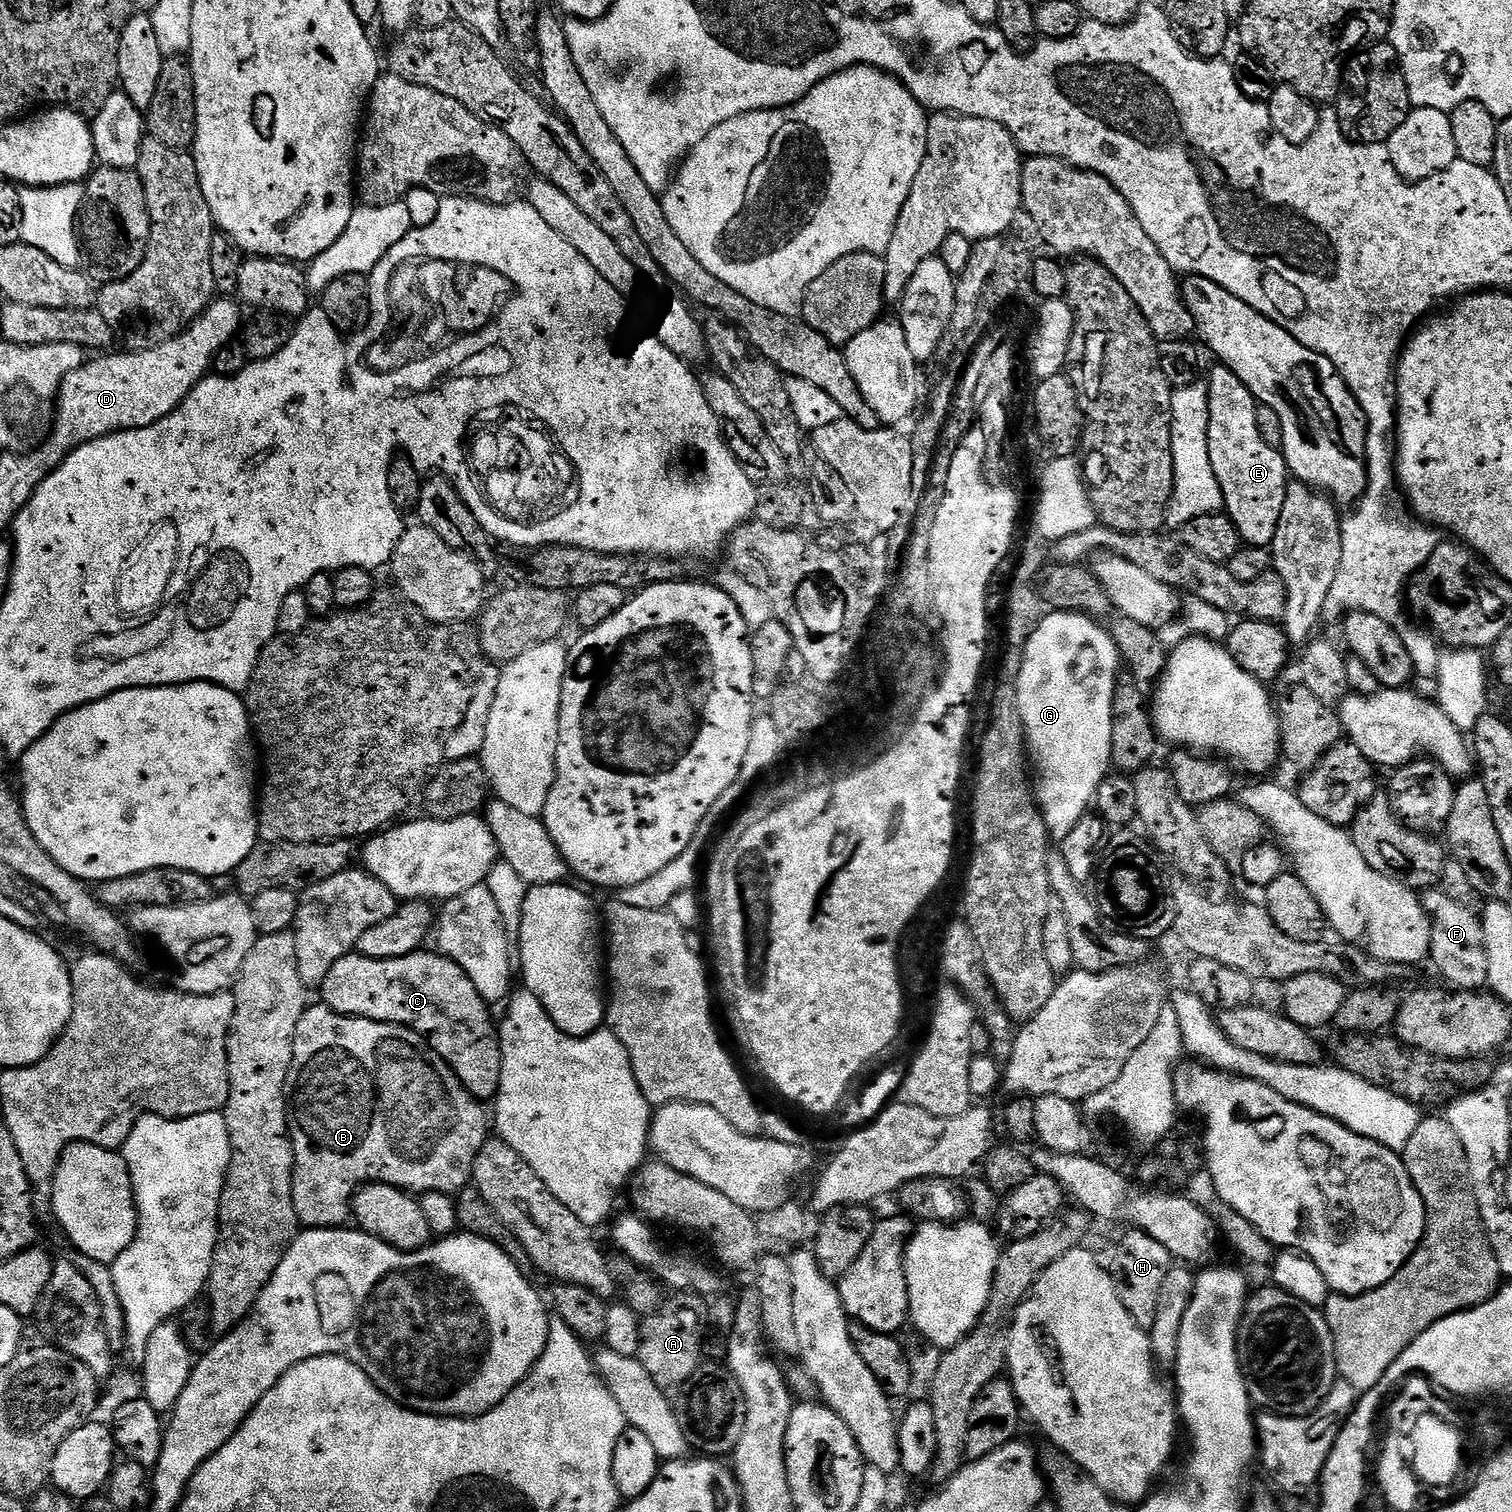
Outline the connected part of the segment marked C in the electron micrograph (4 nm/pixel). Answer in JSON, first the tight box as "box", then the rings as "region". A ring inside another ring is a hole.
{"box":[319,950,502,1101],"region":[[[417,950],[385,960],[366,958],[359,954],[340,957],[319,985],[319,999],[339,1016],[361,1016],[374,1022],[400,1024],[403,1028],[414,1030],[452,1067],[462,1086],[466,1086],[475,1100],[495,1101],[502,1080],[502,1050],[498,1024],[491,1018],[489,1003],[482,998],[482,994],[478,994],[474,982],[470,982],[470,974],[466,974],[458,962],[436,950],[424,951]]]}

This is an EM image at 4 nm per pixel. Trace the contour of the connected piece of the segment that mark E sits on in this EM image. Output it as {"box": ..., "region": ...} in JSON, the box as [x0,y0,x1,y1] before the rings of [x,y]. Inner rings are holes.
{"box":[1208,364,1290,547],"region":[[[1216,364],[1209,376],[1208,386],[1208,445],[1210,446],[1211,466],[1218,478],[1219,488],[1223,492],[1225,511],[1238,526],[1241,541],[1249,547],[1271,547],[1277,532],[1278,519],[1281,518],[1285,491],[1290,483],[1289,470],[1283,453],[1265,441],[1258,431],[1258,401],[1250,394],[1249,388],[1228,367]]]}

